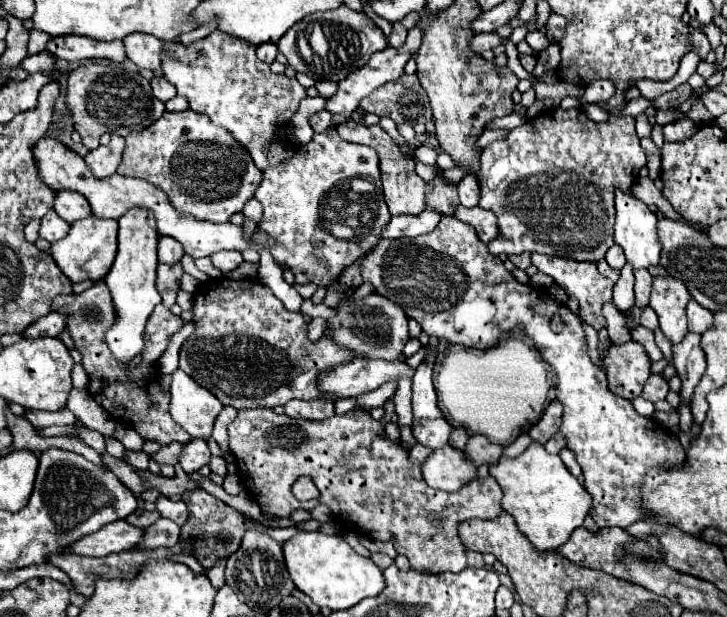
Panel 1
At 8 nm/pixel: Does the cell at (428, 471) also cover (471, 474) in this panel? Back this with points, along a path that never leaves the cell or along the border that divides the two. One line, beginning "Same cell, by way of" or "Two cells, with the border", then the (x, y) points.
Same cell, by way of (449, 472)

